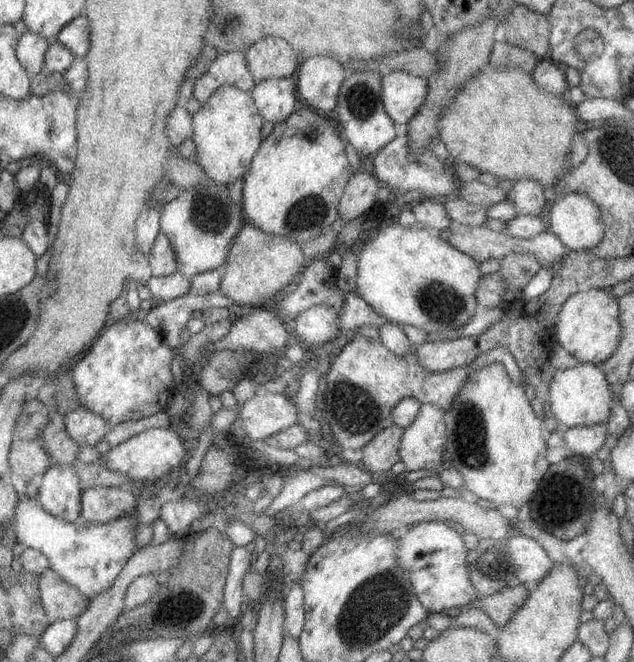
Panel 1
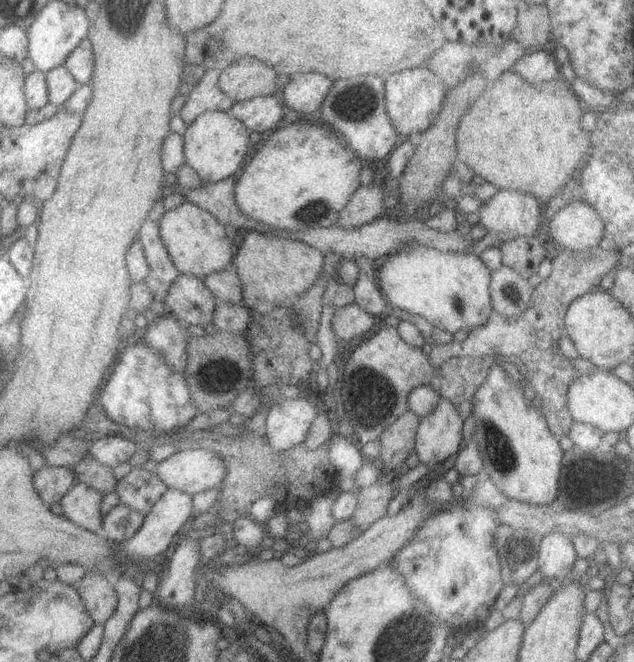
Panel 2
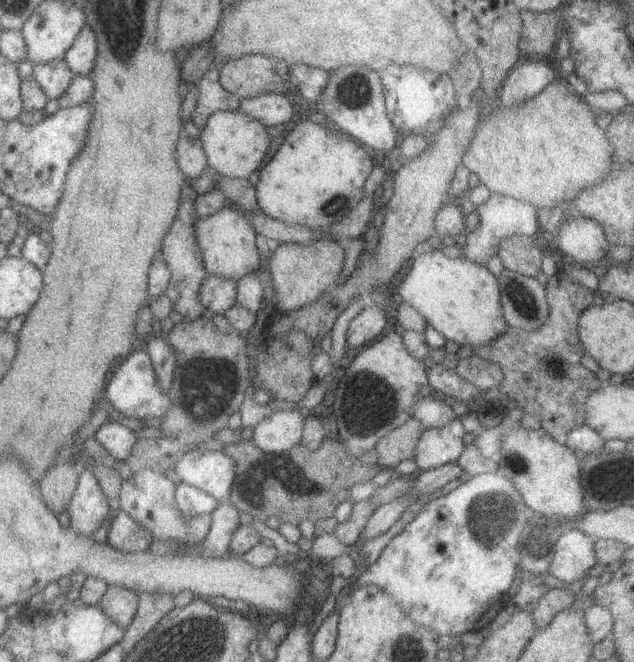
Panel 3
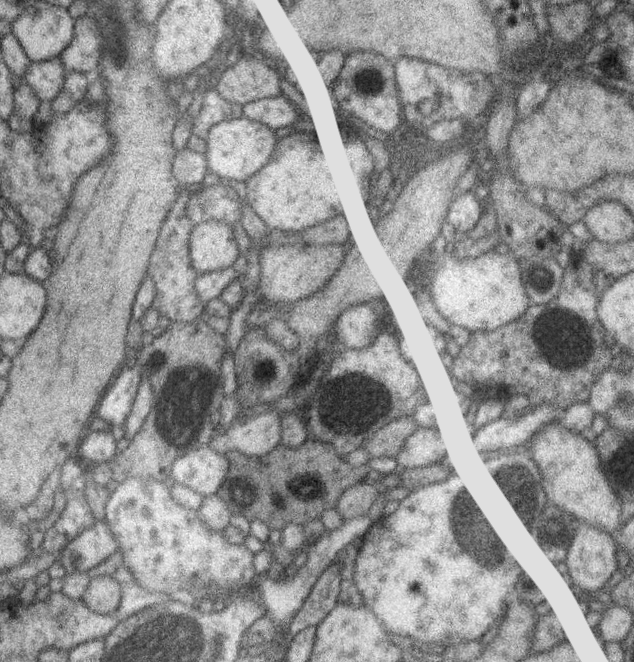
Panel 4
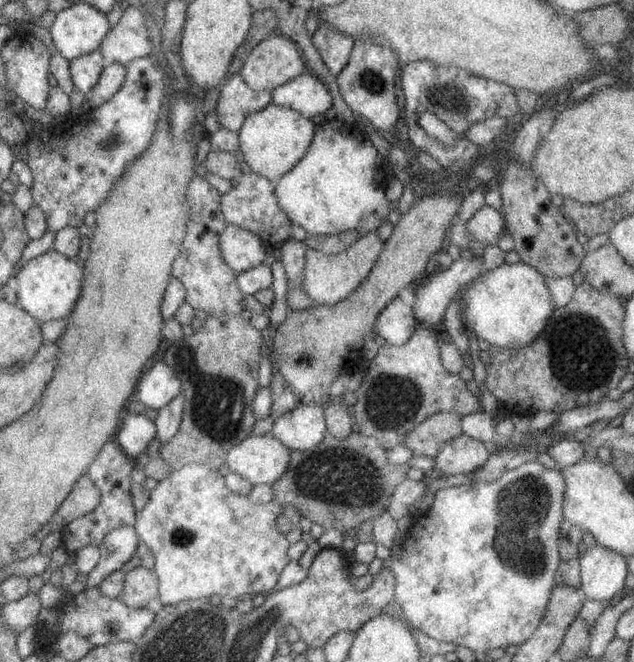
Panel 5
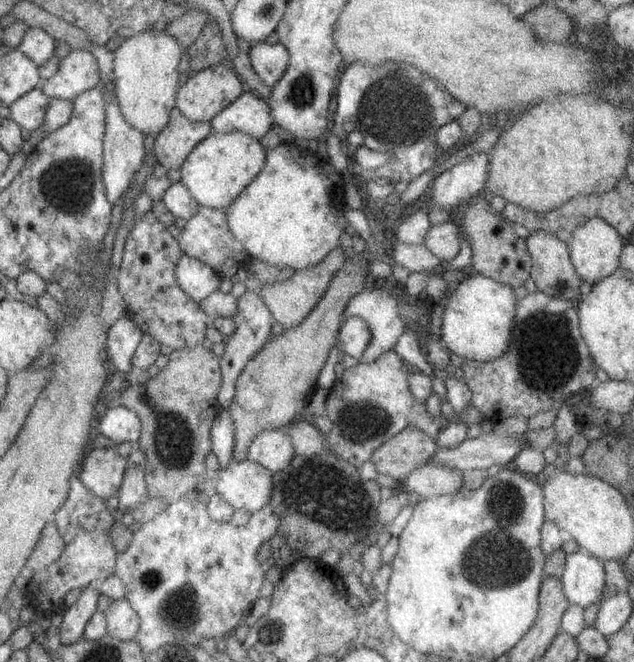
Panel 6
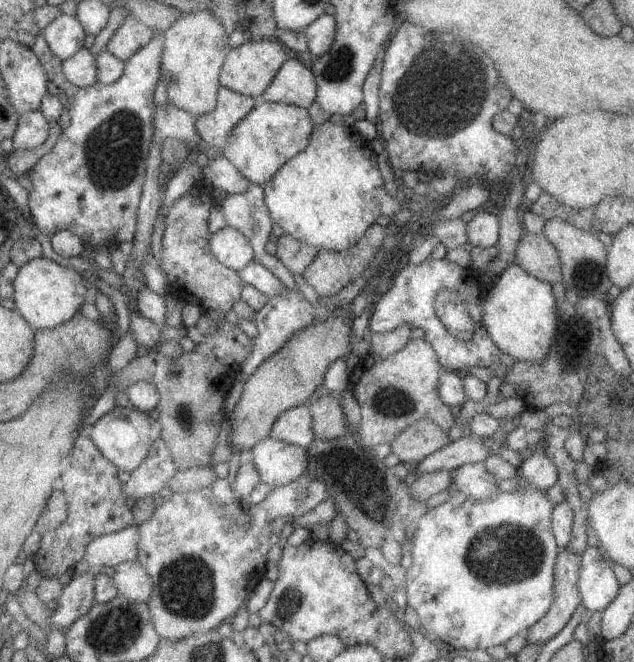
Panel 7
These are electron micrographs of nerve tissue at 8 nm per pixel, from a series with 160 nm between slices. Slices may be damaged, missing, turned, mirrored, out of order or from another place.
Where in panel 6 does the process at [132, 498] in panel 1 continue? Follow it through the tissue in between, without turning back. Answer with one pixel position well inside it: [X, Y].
[71, 630]

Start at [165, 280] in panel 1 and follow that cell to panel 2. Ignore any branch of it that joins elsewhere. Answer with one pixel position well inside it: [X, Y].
[190, 300]

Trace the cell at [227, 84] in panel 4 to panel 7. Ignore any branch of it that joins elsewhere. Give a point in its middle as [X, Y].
[249, 68]

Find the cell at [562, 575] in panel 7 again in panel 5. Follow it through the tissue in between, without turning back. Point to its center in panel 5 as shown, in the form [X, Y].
[532, 656]

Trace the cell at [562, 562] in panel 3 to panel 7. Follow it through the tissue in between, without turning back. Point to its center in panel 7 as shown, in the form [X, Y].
[597, 583]

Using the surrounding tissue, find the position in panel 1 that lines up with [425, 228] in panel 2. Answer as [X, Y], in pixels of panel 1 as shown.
[415, 219]

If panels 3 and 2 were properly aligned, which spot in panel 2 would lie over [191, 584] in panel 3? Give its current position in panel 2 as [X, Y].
[175, 578]

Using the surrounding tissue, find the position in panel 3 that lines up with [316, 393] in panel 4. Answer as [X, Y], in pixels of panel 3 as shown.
[337, 394]

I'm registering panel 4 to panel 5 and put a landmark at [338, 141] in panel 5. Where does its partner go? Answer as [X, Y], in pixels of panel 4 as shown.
[312, 147]

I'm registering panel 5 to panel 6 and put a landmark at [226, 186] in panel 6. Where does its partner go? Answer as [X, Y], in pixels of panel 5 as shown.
[283, 157]

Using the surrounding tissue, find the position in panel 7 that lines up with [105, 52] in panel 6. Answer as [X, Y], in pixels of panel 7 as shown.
[149, 19]

